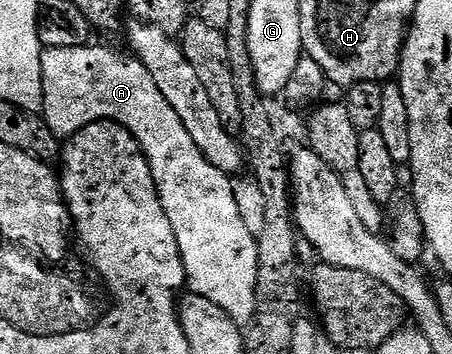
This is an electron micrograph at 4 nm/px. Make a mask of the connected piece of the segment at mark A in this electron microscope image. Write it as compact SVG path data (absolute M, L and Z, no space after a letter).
M88 44L77 48L53 48L52 50L44 49L43 59L41 60L41 72L43 73L43 109L41 113L43 118L49 124L49 128L53 128L53 132L61 140L70 139L72 134L76 134L77 131L85 129L86 126L94 122L120 122L139 141L139 147L142 148L143 155L147 158L149 168L153 172L153 180L155 181L161 204L165 208L165 216L169 216L169 224L173 224L173 236L177 236L177 248L181 248L181 260L185 264L185 272L187 273L186 289L197 296L205 296L205 300L217 304L217 308L225 308L225 312L229 312L229 316L239 327L250 327L251 323L255 321L257 248L259 244L252 227L250 230L247 227L246 220L243 219L243 210L239 207L238 200L235 199L234 188L231 187L232 179L215 168L205 158L201 148L197 148L197 144L193 142L193 136L189 136L189 131L185 128L185 124L181 124L181 116L177 116L177 112L173 112L173 108L169 108L169 100L165 100L165 96L161 96L161 88L157 88L157 84L153 84L153 76L149 76L149 72L143 67L138 58L134 56L126 58L125 55L118 54L117 51L110 50L107 46L95 45Z

